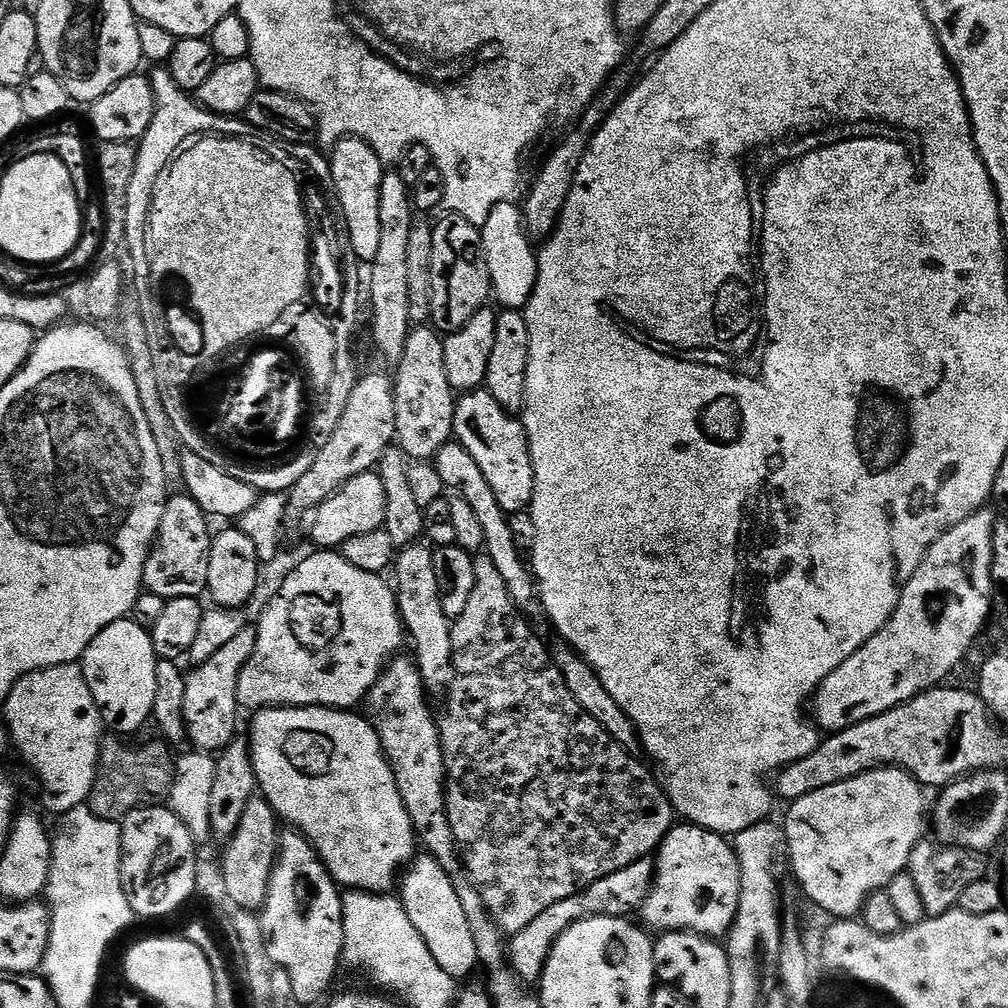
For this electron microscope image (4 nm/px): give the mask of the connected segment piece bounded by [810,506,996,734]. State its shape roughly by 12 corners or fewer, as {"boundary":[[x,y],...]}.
{"boundary":[[980,508],[816,688],[841,732],[943,685],[994,612]]}

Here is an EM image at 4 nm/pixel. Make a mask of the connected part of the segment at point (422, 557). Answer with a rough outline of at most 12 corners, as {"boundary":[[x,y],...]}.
{"boundary":[[399,549],[394,591],[429,693],[452,684],[452,620],[434,551]]}

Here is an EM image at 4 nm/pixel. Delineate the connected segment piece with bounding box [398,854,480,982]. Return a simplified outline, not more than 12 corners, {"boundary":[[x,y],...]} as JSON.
{"boundary":[[417,855],[398,897],[438,966],[455,981],[478,945],[452,875]]}

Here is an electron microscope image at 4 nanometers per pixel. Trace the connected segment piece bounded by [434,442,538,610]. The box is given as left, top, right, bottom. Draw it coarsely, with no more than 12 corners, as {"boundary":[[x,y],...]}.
{"boundary":[[458,442],[435,458],[445,489],[457,488],[484,535],[510,598],[538,600],[536,577],[514,546],[508,516],[486,474]]}

